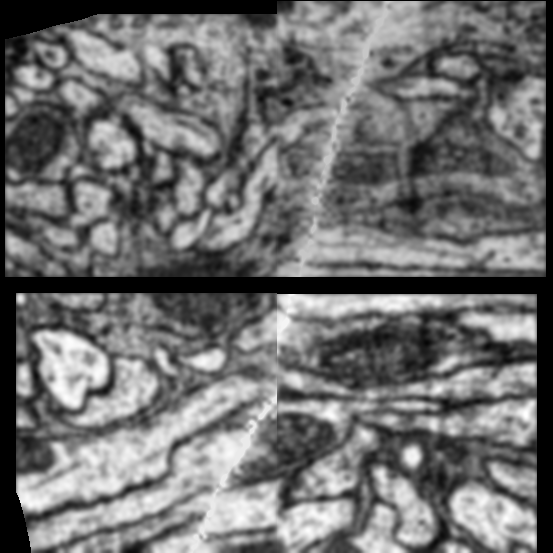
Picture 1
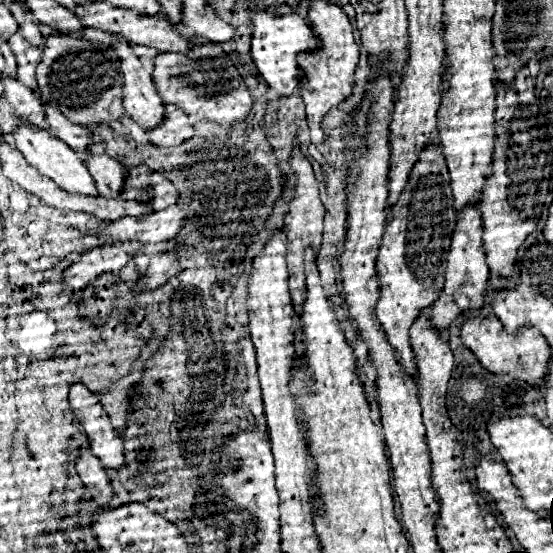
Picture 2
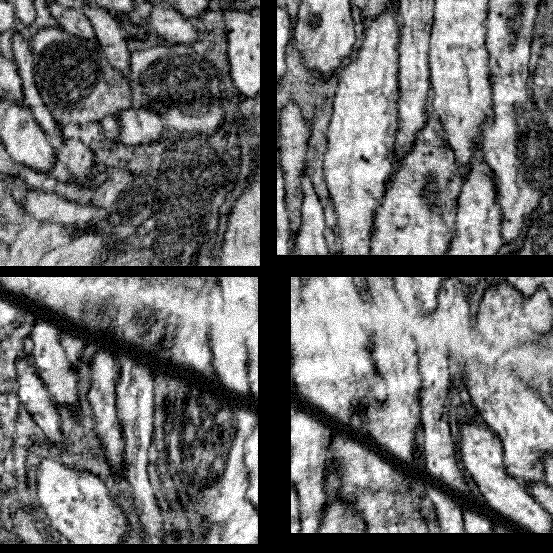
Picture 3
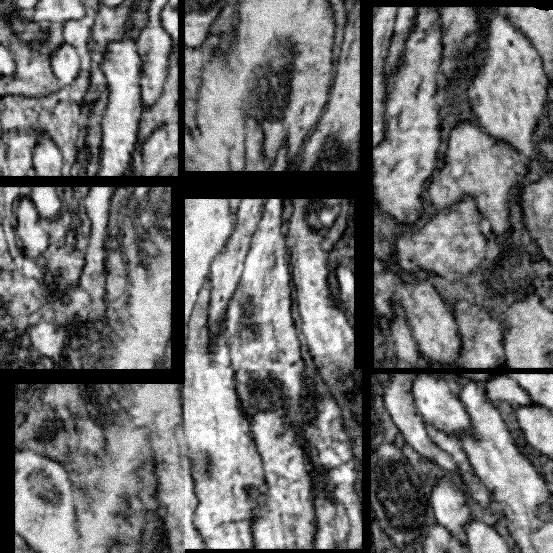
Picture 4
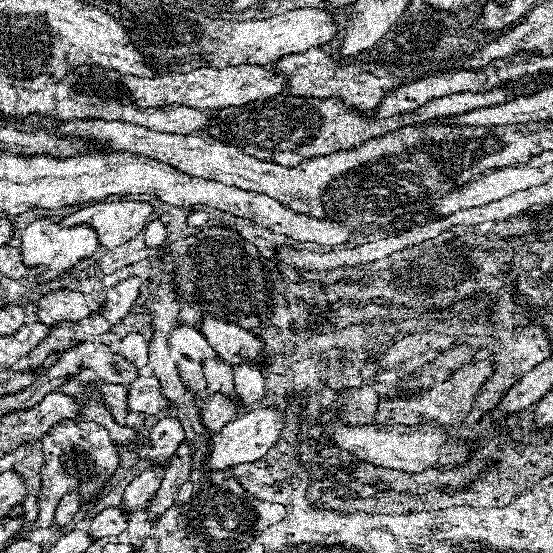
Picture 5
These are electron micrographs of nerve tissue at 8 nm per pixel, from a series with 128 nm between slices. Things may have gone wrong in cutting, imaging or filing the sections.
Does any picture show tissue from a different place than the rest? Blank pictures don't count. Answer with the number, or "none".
none

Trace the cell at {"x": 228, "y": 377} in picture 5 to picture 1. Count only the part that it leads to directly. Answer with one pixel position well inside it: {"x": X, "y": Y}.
{"x": 189, "y": 189}

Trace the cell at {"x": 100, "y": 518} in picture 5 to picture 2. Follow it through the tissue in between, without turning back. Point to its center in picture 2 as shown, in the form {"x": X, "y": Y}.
{"x": 3, "y": 61}

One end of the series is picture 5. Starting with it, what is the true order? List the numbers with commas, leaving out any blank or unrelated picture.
5, 1, 2, 3, 4

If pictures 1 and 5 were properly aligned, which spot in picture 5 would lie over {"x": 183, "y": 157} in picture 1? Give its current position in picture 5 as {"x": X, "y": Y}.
{"x": 215, "y": 439}

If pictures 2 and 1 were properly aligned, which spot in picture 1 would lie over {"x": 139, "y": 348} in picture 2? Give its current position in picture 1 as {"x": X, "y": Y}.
{"x": 315, "y": 140}

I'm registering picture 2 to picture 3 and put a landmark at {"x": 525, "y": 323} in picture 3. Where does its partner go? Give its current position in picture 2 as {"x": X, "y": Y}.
{"x": 502, "y": 337}

